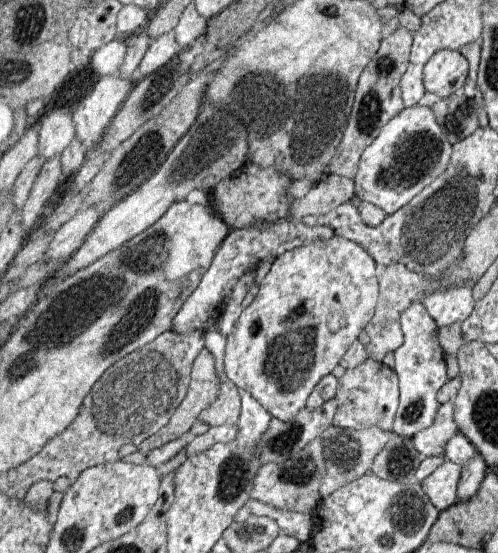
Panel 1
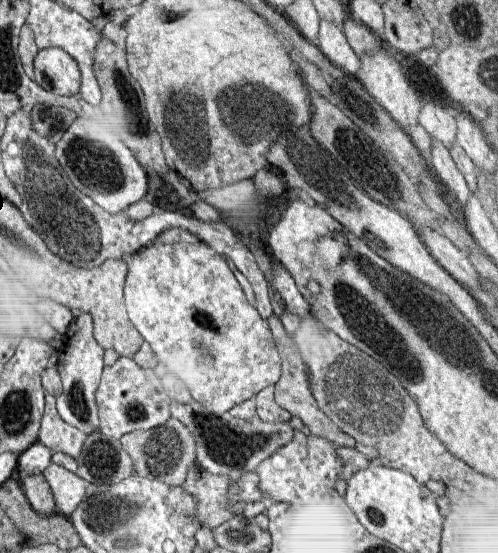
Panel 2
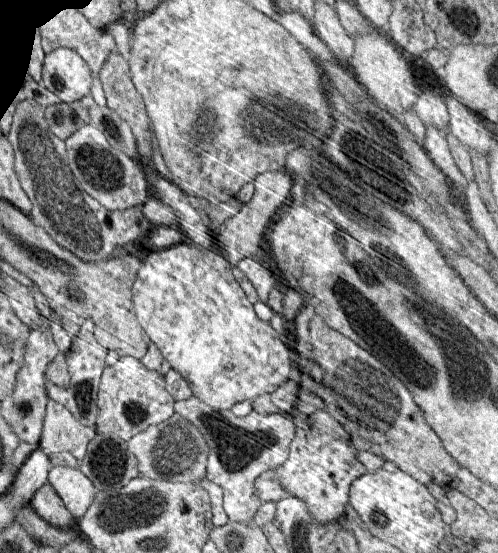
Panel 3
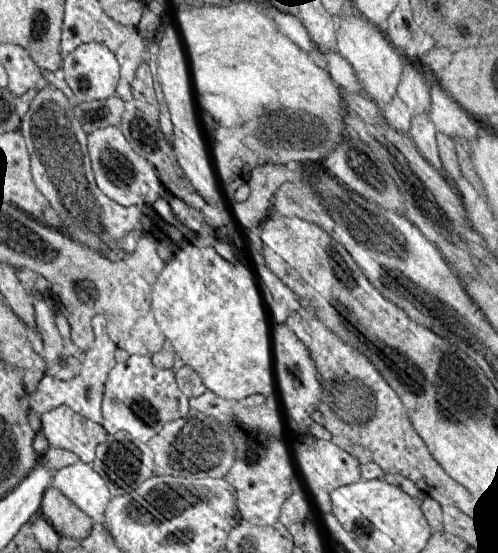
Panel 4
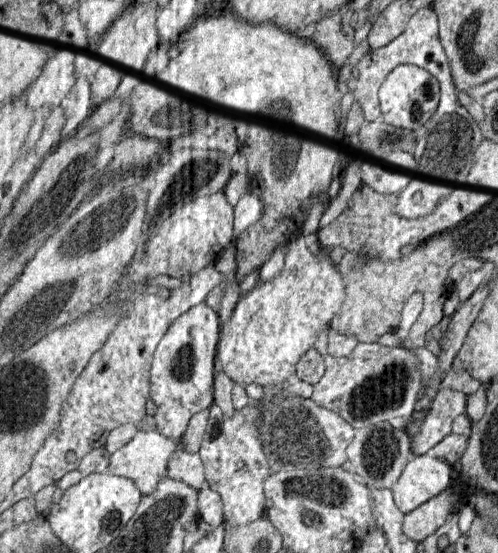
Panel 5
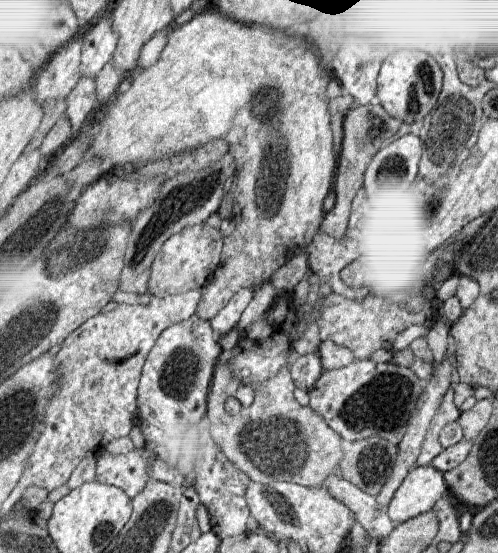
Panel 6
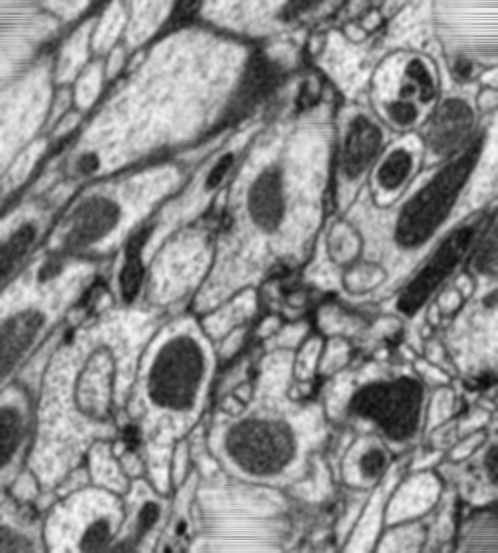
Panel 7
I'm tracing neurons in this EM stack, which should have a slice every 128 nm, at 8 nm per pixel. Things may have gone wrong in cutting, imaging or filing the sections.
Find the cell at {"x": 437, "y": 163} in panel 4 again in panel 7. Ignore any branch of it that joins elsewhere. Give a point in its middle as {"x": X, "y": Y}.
{"x": 88, "y": 87}

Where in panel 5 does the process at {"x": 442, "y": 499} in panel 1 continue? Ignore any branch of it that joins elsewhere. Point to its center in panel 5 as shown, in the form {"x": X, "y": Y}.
{"x": 422, "y": 478}

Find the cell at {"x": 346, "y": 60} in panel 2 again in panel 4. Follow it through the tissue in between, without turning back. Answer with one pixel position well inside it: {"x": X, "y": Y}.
{"x": 312, "y": 13}

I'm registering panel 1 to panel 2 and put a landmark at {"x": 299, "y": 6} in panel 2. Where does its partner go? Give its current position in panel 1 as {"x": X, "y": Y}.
{"x": 198, "y": 6}

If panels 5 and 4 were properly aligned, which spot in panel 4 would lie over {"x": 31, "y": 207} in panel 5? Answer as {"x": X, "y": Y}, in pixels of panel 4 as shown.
{"x": 462, "y": 222}

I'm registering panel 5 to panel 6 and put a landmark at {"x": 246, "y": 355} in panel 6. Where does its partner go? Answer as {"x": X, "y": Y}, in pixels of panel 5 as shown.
{"x": 249, "y": 345}

